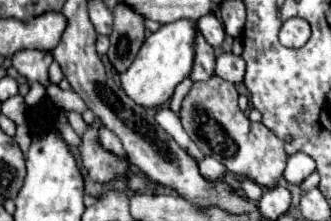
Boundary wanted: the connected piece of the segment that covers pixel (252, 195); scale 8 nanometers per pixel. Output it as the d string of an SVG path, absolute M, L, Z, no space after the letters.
M244 179L240 181L240 189L242 189L242 195L248 199L248 201L258 201L262 197L262 187L250 179Z

